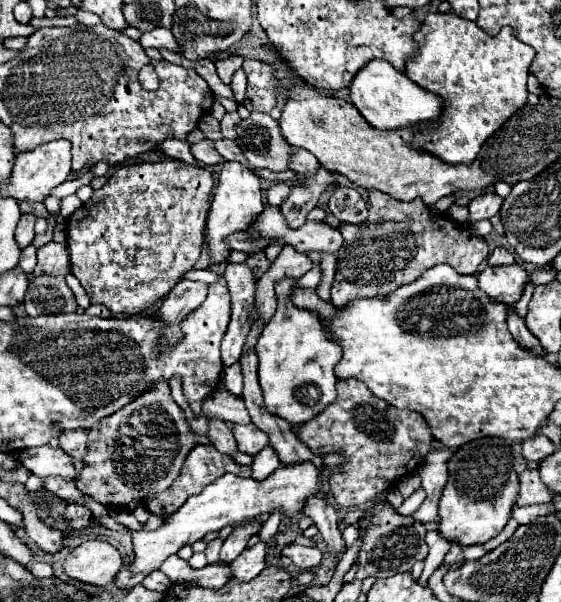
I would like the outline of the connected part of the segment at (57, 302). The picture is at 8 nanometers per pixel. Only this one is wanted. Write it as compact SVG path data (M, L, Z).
M47 274L33 276L29 280L29 288L27 288L27 296L23 304L29 316L75 312L77 308L73 290L67 286L65 278L47 276Z

